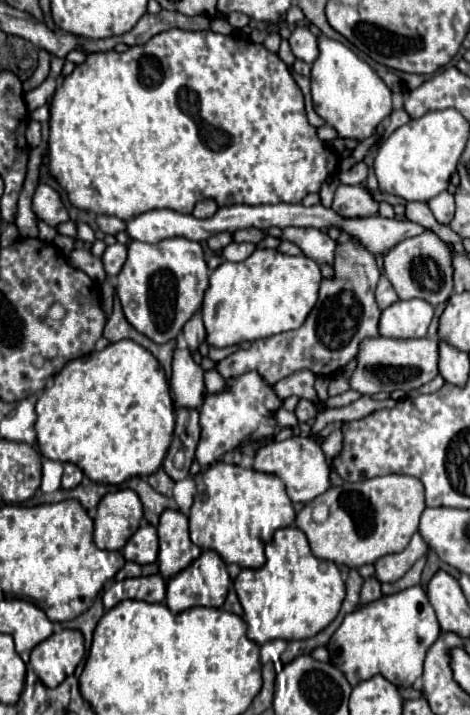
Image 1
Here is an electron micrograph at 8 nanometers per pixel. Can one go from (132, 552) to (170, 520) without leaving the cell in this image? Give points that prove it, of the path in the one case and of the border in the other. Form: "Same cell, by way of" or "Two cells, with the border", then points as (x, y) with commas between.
Two cells, with the border (156, 526), (159, 546), (159, 552), (156, 563)

